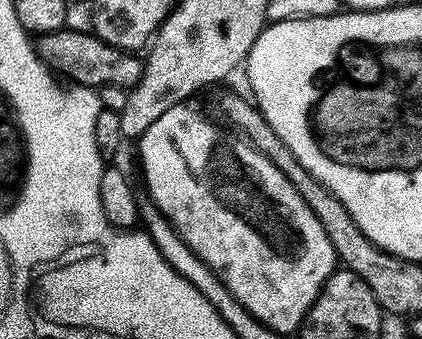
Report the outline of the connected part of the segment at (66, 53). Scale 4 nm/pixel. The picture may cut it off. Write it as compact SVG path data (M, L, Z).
M68 26L56 32L44 32L34 41L34 45L40 60L52 73L60 77L68 76L71 79L68 81L84 88L130 90L143 77L143 60L135 52L126 52L109 46L90 31L78 32L74 26Z

